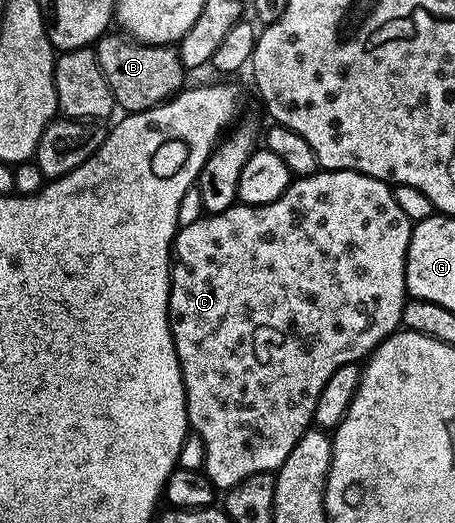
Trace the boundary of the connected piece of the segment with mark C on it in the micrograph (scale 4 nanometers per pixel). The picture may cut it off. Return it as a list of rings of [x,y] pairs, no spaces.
[[[319,169],[312,175],[295,178],[290,186],[287,187],[286,192],[280,197],[276,197],[276,201],[272,201],[268,205],[256,205],[253,207],[247,203],[237,202],[234,206],[224,209],[224,213],[219,215],[203,214],[201,218],[192,221],[187,227],[181,228],[178,234],[175,235],[172,248],[172,270],[170,272],[170,332],[174,338],[176,357],[180,361],[182,380],[184,381],[186,422],[189,430],[193,434],[198,435],[200,441],[203,442],[202,467],[204,468],[204,474],[210,478],[211,485],[219,492],[231,491],[233,487],[240,485],[240,481],[244,481],[253,475],[277,473],[284,465],[284,461],[288,461],[288,453],[292,453],[296,441],[300,441],[300,437],[313,424],[316,401],[320,397],[320,389],[324,389],[324,385],[328,385],[328,377],[332,377],[332,373],[336,373],[336,369],[340,369],[344,365],[365,360],[389,335],[393,335],[395,331],[402,327],[402,310],[408,298],[406,289],[406,254],[410,244],[411,230],[410,219],[404,217],[404,212],[400,210],[400,205],[396,205],[396,197],[391,184],[380,181],[376,177],[368,177],[364,173],[356,173],[355,171],[323,171]]]

